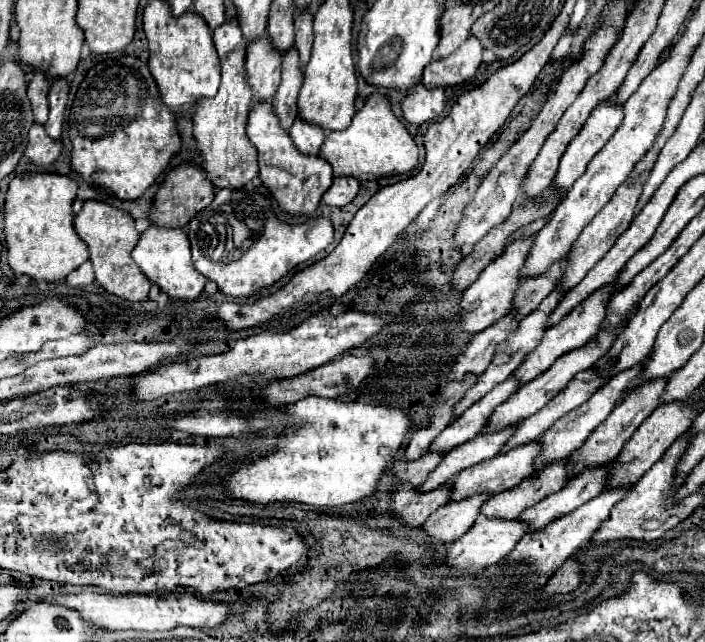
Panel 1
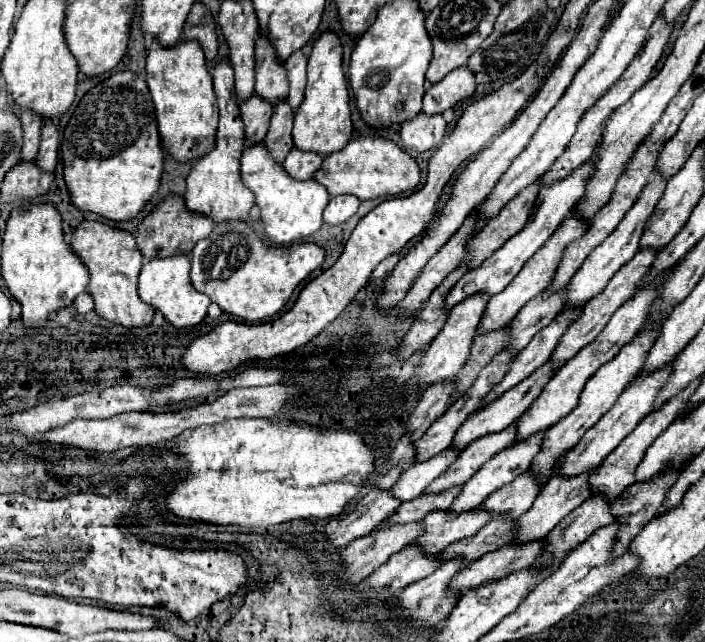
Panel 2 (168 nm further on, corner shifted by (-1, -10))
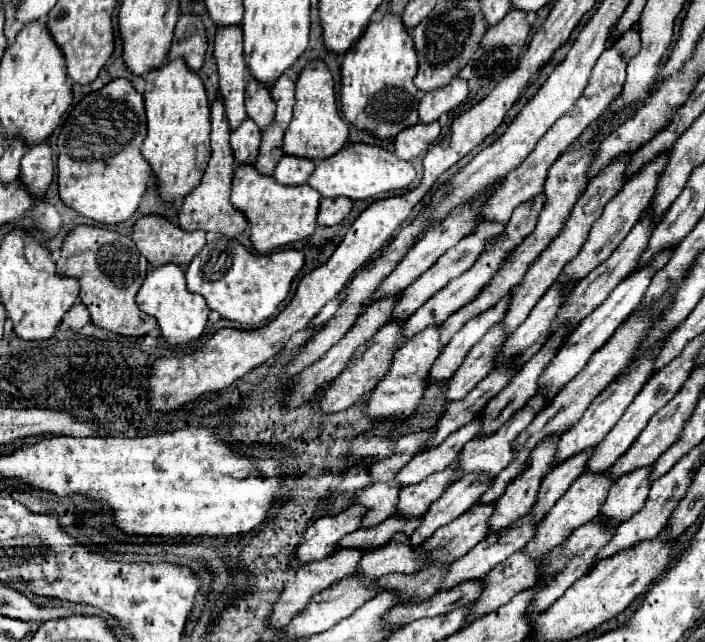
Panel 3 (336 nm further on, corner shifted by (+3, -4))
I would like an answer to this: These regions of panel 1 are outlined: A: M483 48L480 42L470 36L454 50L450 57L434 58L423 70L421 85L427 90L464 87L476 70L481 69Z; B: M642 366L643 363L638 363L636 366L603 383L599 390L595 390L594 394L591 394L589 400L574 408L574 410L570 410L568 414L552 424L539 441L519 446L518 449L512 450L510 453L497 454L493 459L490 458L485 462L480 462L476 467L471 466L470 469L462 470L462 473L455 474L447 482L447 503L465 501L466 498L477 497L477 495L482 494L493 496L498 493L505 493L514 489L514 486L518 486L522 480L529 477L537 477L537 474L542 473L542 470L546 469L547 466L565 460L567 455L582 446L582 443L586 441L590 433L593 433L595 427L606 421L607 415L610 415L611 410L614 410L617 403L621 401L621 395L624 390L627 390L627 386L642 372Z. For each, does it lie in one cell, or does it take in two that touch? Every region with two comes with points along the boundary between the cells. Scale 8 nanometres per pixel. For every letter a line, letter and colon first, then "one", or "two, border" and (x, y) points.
A: one
B: two, border (539, 441), (538, 452), (532, 462), (533, 470), (531, 476)

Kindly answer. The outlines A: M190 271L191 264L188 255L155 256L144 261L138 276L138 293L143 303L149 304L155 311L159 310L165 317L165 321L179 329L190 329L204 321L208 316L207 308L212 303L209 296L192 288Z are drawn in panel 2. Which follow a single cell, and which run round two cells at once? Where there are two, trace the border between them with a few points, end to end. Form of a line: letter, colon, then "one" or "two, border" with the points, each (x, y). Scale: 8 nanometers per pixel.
A: one

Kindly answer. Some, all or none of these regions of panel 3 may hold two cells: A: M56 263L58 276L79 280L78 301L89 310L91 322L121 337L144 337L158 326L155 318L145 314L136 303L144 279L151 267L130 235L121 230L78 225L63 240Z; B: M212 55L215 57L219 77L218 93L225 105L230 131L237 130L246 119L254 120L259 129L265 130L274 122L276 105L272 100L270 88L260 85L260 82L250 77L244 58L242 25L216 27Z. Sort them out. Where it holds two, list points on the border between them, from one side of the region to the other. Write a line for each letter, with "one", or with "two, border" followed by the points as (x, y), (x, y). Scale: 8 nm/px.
A: one
B: two, border (250, 77), (243, 94), (246, 118)

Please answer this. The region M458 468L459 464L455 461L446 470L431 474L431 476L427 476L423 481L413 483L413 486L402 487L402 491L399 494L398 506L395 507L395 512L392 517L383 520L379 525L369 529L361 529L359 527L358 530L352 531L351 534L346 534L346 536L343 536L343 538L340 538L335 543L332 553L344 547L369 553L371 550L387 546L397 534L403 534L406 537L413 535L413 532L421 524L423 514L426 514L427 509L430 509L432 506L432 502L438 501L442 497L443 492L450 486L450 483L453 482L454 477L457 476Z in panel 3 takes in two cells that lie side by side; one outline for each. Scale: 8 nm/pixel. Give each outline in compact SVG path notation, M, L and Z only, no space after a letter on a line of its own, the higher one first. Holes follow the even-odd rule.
M455 461L446 470L431 474L423 481L413 483L413 486L402 487L393 516L403 519L423 517L432 502L438 501L453 482L458 468L459 464Z
M389 517L383 520L379 525L369 529L354 530L351 534L346 534L335 543L332 553L340 550L340 548L350 548L369 553L371 550L379 549L379 547L387 546L397 534L410 537L413 532L421 524L422 517L413 519L403 519L398 517Z

